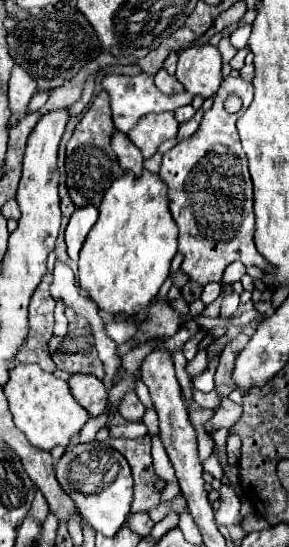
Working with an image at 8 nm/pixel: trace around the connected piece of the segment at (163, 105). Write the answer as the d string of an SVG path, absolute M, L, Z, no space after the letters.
M107 74L103 80L101 80L101 86L103 90L109 94L109 100L111 100L111 114L113 114L113 124L119 132L129 132L137 120L145 114L151 114L151 112L175 112L177 108L185 106L185 104L191 104L193 96L189 96L187 92L181 92L181 94L163 94L163 92L157 92L157 88L153 88L153 76L147 76L147 74L137 74L137 76L125 76L125 74Z

